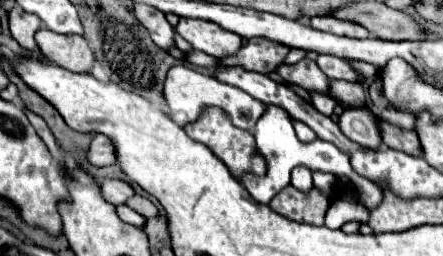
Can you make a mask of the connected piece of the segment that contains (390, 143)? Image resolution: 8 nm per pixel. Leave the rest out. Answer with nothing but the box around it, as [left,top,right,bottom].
[377,118,421,156]

